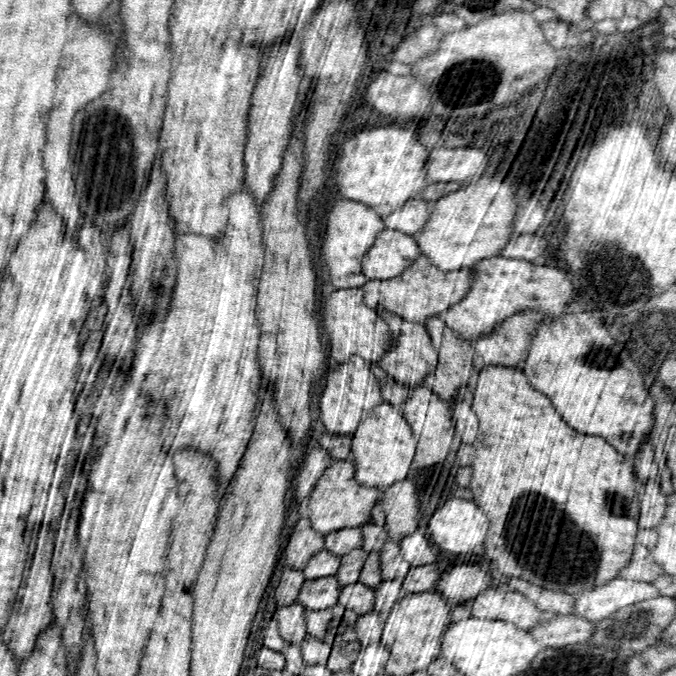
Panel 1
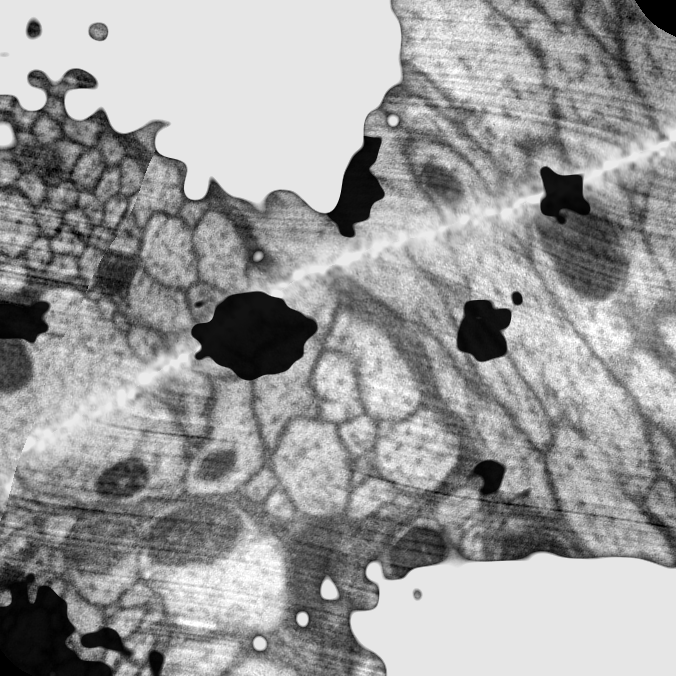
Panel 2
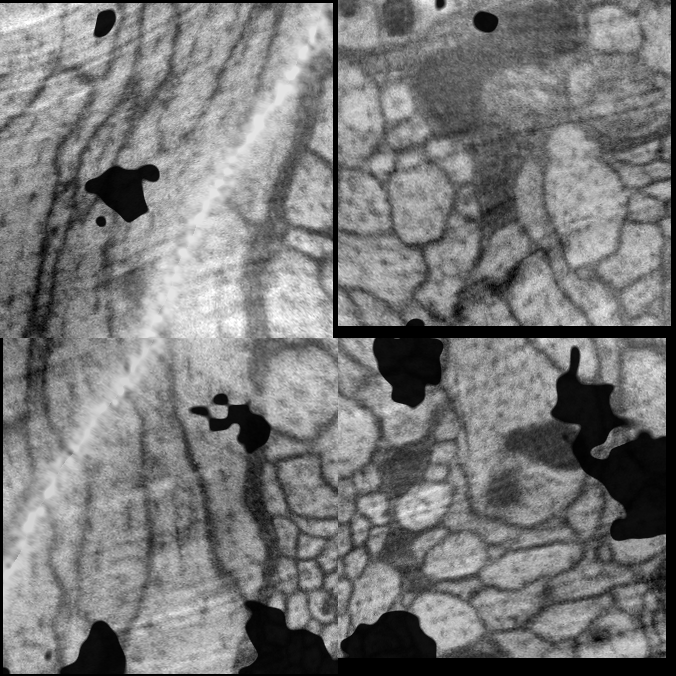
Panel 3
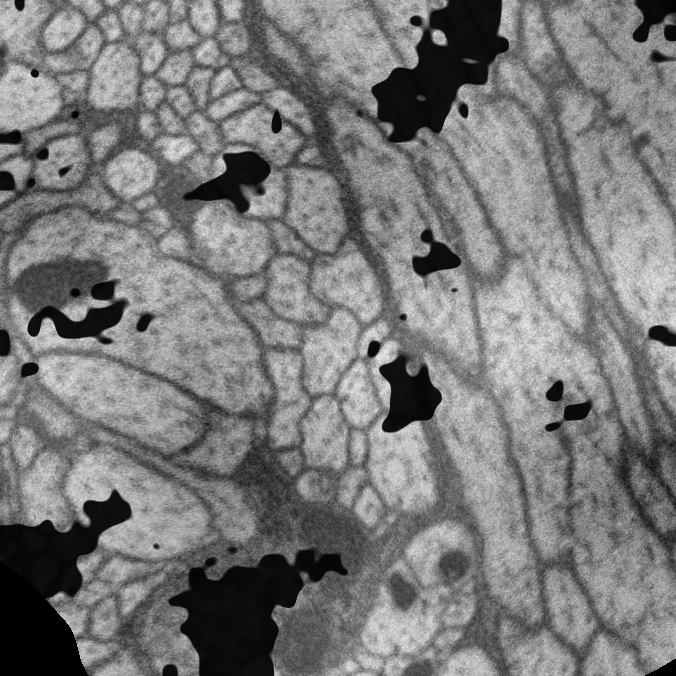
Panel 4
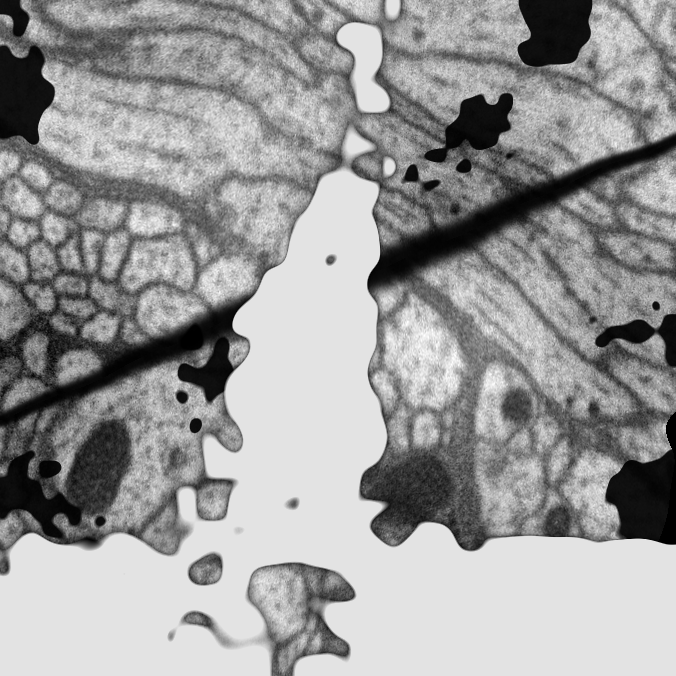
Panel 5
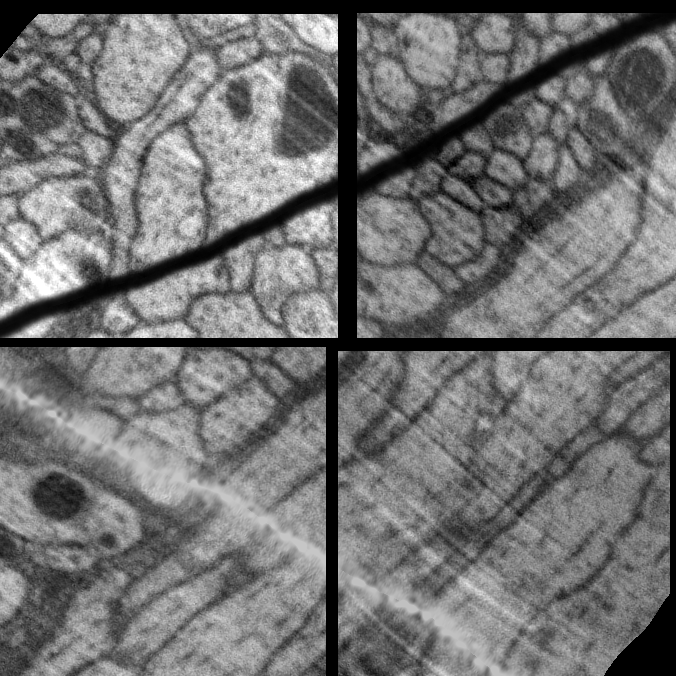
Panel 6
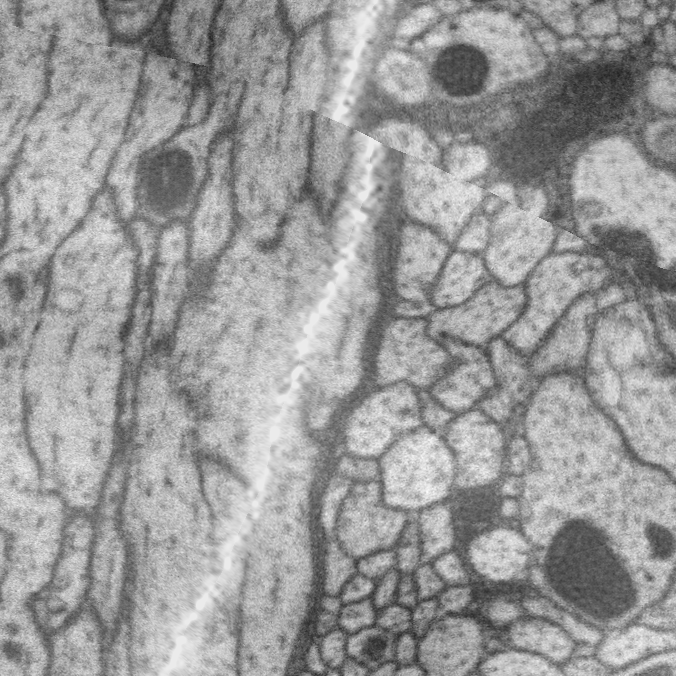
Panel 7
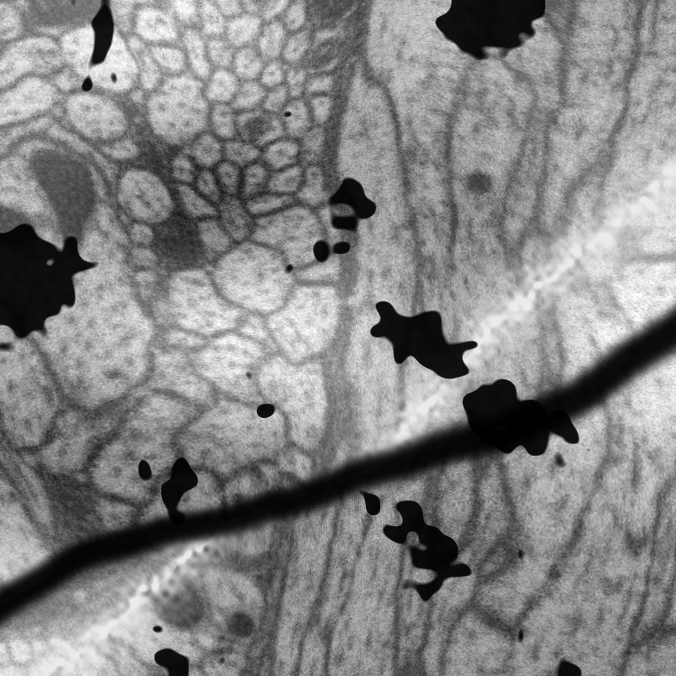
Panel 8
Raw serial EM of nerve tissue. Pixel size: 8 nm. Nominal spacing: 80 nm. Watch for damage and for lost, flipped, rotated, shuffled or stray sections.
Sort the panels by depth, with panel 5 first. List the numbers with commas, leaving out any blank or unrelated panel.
5, 4, 3, 8, 6, 7, 1, 2

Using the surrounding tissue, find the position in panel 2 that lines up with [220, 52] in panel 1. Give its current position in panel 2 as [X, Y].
[584, 416]

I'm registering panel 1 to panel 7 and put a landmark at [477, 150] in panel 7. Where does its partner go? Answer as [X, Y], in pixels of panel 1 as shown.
[465, 153]

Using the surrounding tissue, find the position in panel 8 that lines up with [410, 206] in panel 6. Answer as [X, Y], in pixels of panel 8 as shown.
[243, 249]

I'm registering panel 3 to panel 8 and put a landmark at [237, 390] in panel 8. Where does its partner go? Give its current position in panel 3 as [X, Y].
[386, 313]

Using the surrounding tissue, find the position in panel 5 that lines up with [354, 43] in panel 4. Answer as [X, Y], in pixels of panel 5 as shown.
[138, 116]

